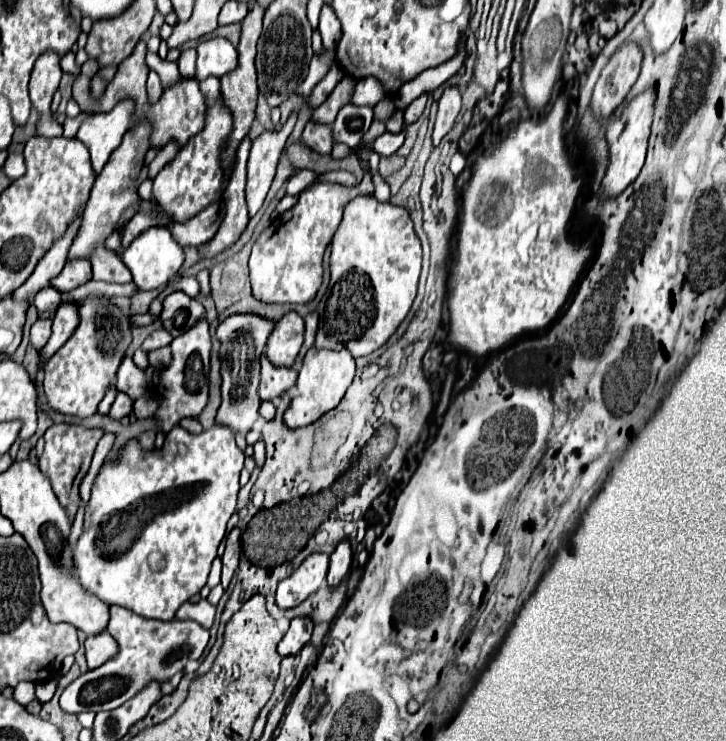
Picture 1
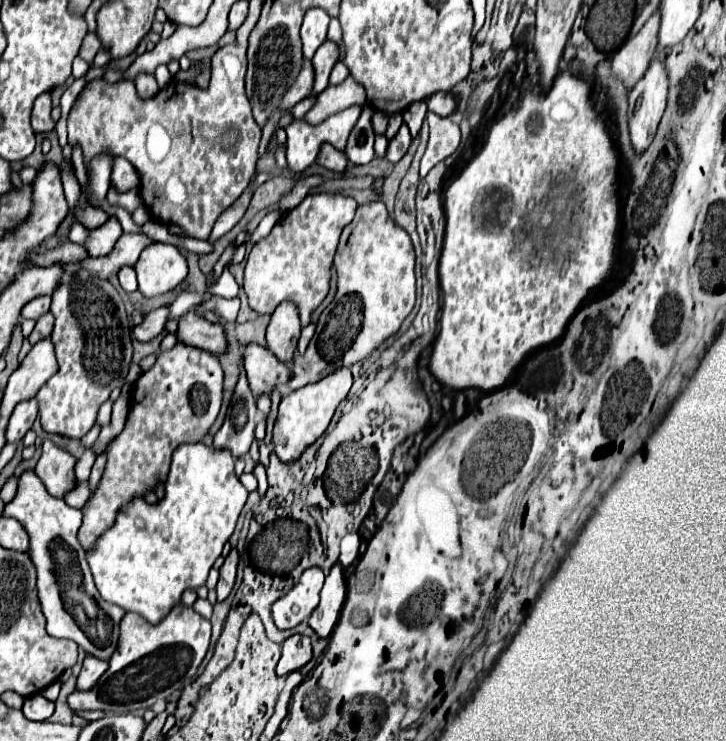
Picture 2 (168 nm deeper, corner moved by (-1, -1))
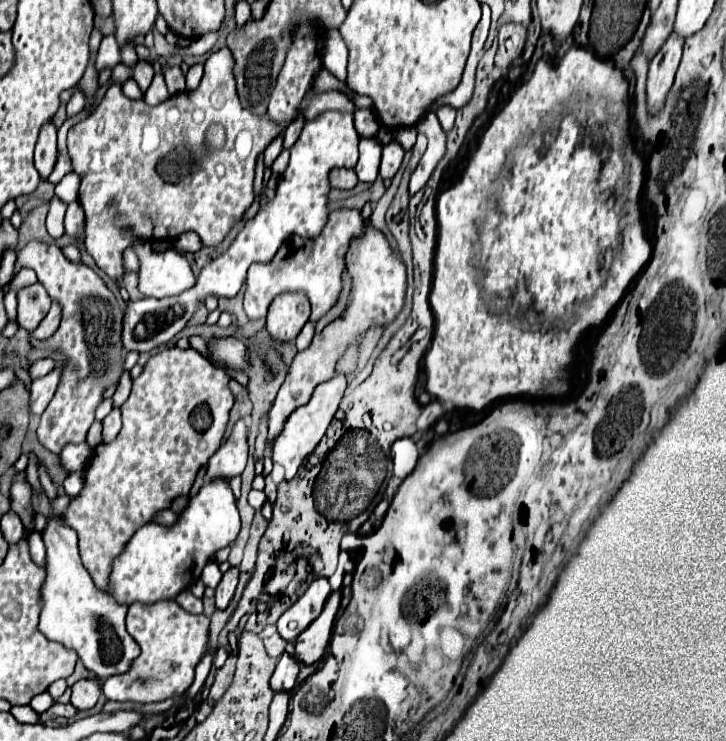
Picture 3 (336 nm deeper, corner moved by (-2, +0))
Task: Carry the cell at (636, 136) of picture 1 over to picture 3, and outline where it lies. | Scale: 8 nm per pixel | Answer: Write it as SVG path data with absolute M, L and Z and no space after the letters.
M671 34L671 38L649 62L647 110L651 114L659 114L665 106L665 98L673 86L673 78L681 60L681 46L683 46L683 38L677 38L675 34Z

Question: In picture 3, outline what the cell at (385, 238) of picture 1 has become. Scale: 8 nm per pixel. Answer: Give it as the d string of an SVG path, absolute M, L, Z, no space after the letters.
M365 222L365 230L359 238L355 238L345 255L346 271L351 276L351 292L349 302L343 312L343 316L329 322L319 334L315 334L311 346L303 352L297 352L297 356L291 362L289 374L269 410L269 446L271 440L279 434L285 418L291 414L295 406L303 406L313 390L335 376L335 366L341 360L341 356L347 352L347 348L367 334L375 326L389 326L397 314L401 312L405 304L405 292L407 292L407 268L401 260L401 254L397 248L391 248L387 236L377 230L371 222Z

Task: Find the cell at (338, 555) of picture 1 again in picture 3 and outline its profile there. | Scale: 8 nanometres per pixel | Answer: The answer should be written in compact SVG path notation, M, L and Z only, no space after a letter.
M331 592L331 596L327 598L323 612L319 614L319 618L315 618L297 638L295 644L295 656L299 662L303 664L313 664L317 662L329 644L331 638L331 628L333 628L333 620L337 616L339 610L339 602L341 602L341 592Z

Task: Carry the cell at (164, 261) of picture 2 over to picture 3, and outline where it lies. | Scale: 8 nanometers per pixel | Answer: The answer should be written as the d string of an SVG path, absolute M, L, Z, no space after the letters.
M133 238L133 250L139 256L139 292L143 296L167 298L195 286L187 258L175 248L155 252L149 240Z

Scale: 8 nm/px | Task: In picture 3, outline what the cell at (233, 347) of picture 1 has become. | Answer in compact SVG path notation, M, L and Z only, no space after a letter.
M239 418L231 430L231 436L219 446L219 450L209 458L207 466L207 476L205 480L211 478L233 478L245 470L247 462L247 424L243 418Z

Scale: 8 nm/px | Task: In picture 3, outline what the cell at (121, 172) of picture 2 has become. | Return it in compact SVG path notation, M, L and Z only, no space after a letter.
M71 202L67 206L67 214L65 214L65 232L69 236L79 236L83 230L85 230L83 208L79 208L79 202Z

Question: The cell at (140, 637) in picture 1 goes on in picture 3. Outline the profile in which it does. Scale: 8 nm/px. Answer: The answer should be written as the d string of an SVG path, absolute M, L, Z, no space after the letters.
M175 600L157 602L157 606L133 604L127 612L127 630L141 646L141 654L123 674L109 676L103 682L107 700L117 702L163 702L181 696L195 678L195 668L209 648L209 618L183 610Z

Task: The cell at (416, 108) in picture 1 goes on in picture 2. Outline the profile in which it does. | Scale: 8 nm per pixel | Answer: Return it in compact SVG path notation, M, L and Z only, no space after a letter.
M402 125L400 131L396 133L396 137L390 141L384 159L388 159L390 163L398 163L404 157L404 153L408 151L408 147L410 147L410 131L406 125Z

